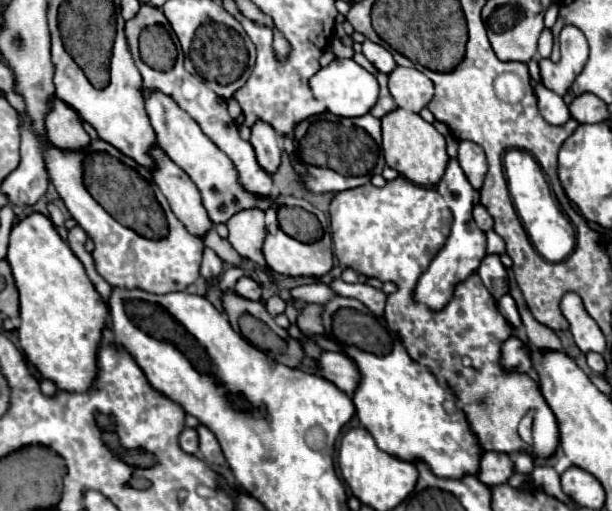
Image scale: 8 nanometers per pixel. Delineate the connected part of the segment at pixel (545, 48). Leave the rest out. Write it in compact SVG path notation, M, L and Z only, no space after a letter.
M544 28L540 42L538 42L538 56L548 58L550 52L552 52L552 32L550 32L550 28Z

